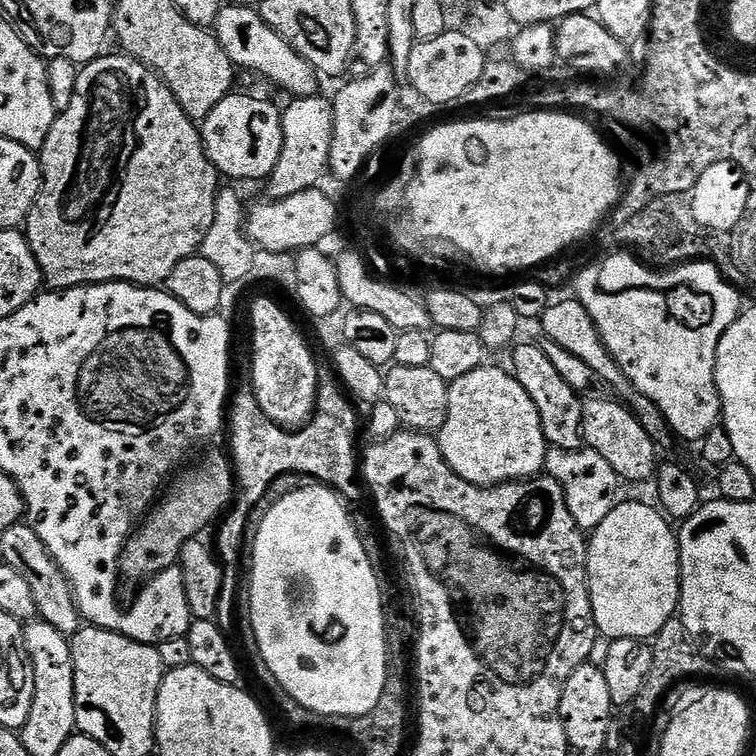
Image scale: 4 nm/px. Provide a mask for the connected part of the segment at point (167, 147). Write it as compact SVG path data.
M101 54L77 71L70 106L66 106L66 110L57 115L38 152L42 183L40 195L36 197L36 205L26 221L26 235L28 245L32 247L32 253L40 267L43 283L52 290L83 288L85 284L113 282L141 286L163 285L170 278L170 270L174 270L178 262L197 255L200 244L212 223L214 195L218 190L218 184L216 184L218 173L204 155L204 145L201 143L201 133L197 125L188 119L188 115L180 109L180 104L172 97L164 81L152 69L130 55L119 55Z

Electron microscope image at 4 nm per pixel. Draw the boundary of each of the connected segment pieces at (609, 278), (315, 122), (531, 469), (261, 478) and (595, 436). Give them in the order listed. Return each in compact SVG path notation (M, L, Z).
M616 250L613 256L575 273L575 299L586 306L594 326L618 366L630 382L666 418L673 437L701 442L722 420L720 395L716 385L716 351L722 334L739 318L740 296L728 285L716 264L705 259L677 264L674 268L655 270L633 255Z
M323 95L304 96L291 101L292 105L281 111L281 130L284 145L280 161L273 168L272 175L266 180L267 195L273 200L281 200L290 194L298 194L307 188L317 187L320 175L328 172L328 155L332 141L332 110Z
M488 367L470 370L449 383L450 410L438 433L440 452L454 474L482 488L541 475L550 449L530 394L522 390L511 371Z
M326 370L320 372L320 387L317 389L316 411L312 419L301 429L289 432L281 428L272 420L266 418L266 414L258 406L256 395L251 390L244 390L231 397L230 400L230 424L232 420L232 452L230 460L234 465L234 480L238 485L238 491L234 496L234 503L227 509L226 515L219 521L216 532L216 544L214 540L214 551L219 559L222 574L222 594L220 595L221 617L228 620L236 620L239 616L245 617L248 613L246 599L246 584L240 581L240 567L246 564L246 545L250 540L250 528L248 532L248 519L256 508L256 503L268 492L268 487L275 482L279 476L287 472L301 472L304 476L313 476L313 481L327 486L333 492L339 494L345 501L351 502L360 496L362 484L358 479L358 448L356 452L356 412L352 409L353 401L346 395L335 371Z
M588 398L583 401L584 409L582 410L582 440L587 447L594 449L598 454L602 454L606 461L610 462L611 469L614 474L619 476L621 481L629 480L632 484L640 484L643 480L651 481L655 477L658 467L658 449L656 443L650 438L650 434L646 434L646 430L642 430L642 422L636 420L633 414L623 403L612 400L592 400L596 398Z

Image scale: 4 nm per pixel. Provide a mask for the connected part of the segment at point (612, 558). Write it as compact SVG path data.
M628 500L625 504L623 502L617 503L610 510L610 514L602 519L602 524L590 532L590 539L587 541L588 589L590 590L590 602L594 610L594 622L596 623L597 633L601 637L608 636L609 641L621 640L622 638L634 638L645 642L651 641L660 633L662 626L666 626L666 622L670 622L677 615L680 606L680 541L678 532L670 523L668 517L660 511L659 507L649 504L643 504L640 500Z

